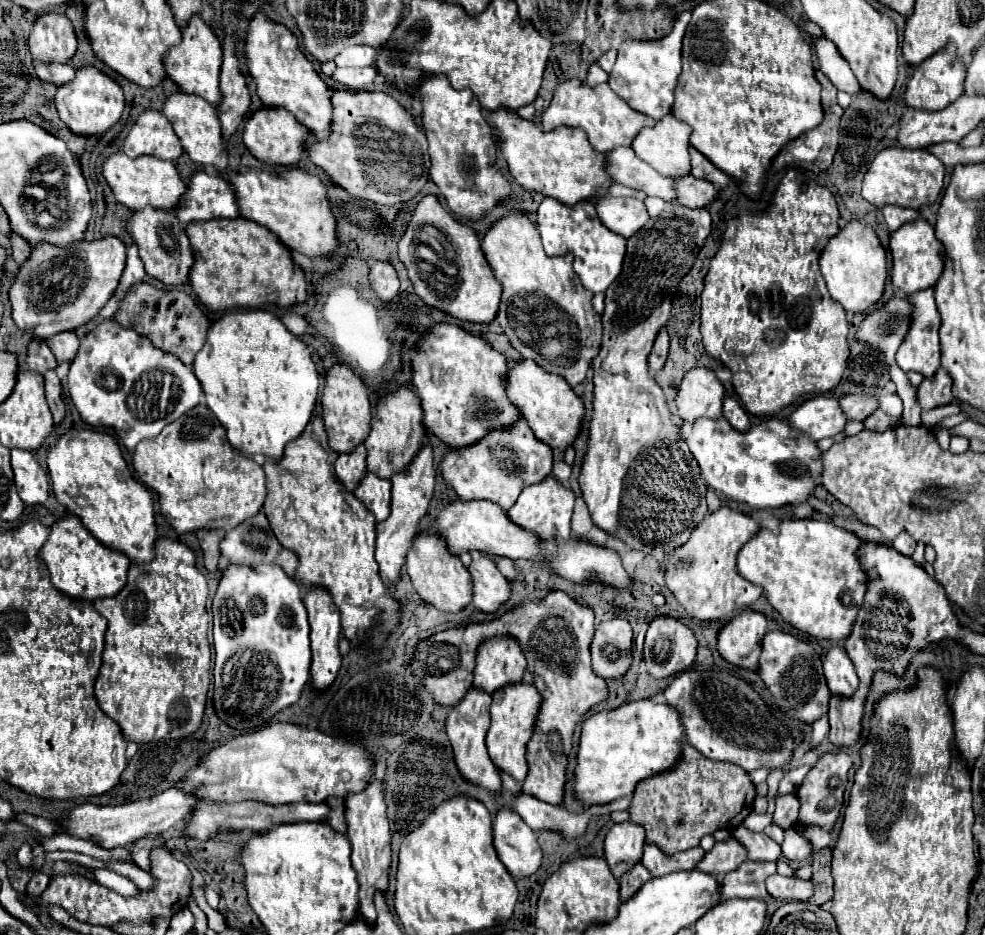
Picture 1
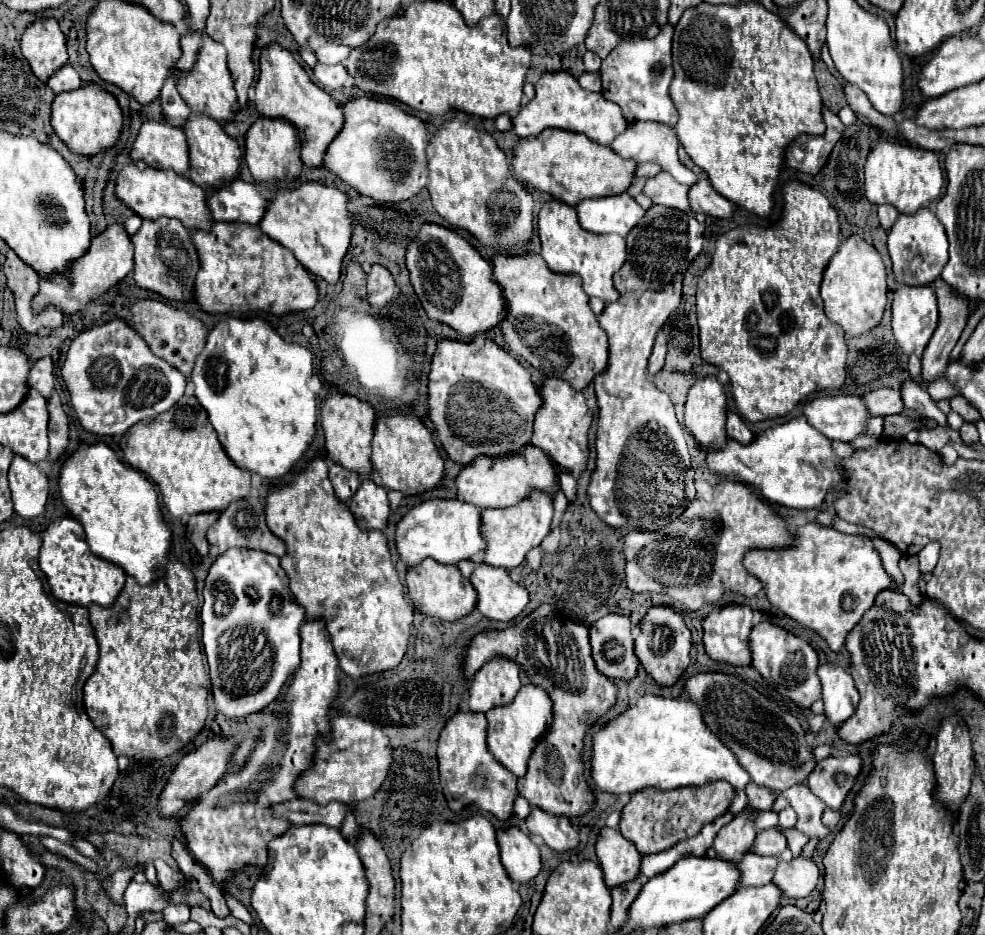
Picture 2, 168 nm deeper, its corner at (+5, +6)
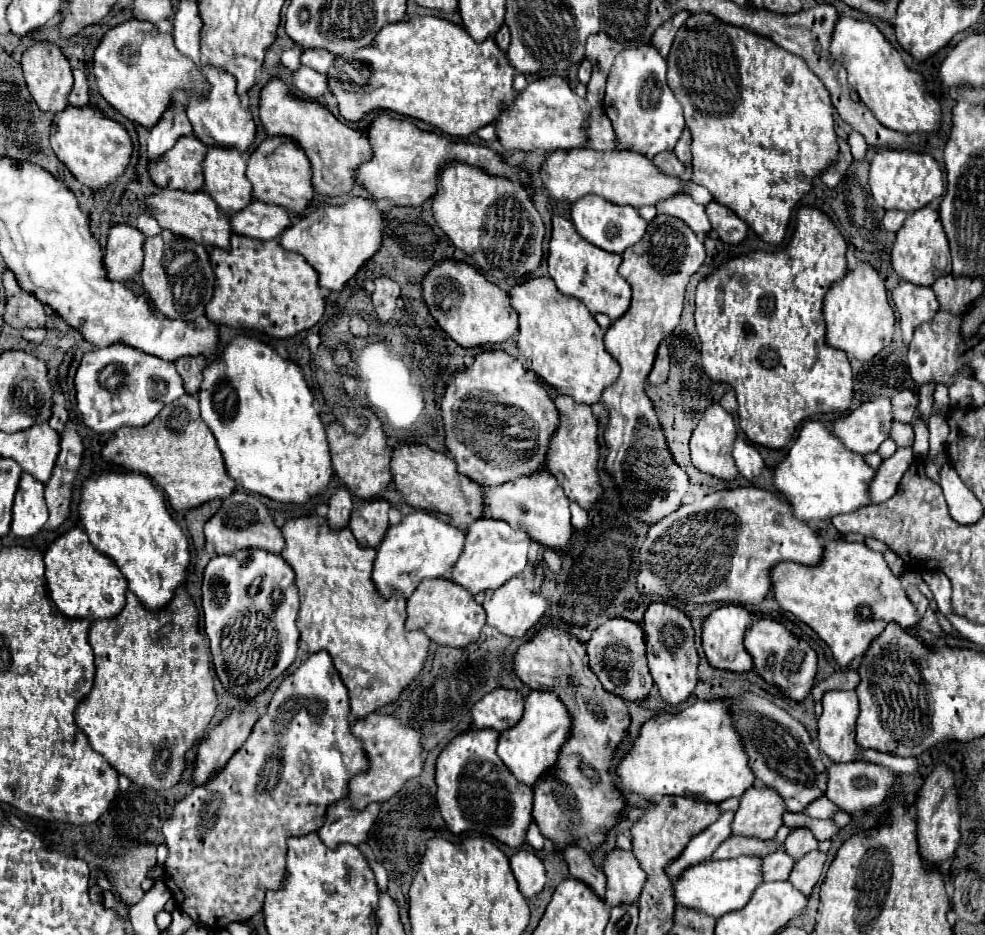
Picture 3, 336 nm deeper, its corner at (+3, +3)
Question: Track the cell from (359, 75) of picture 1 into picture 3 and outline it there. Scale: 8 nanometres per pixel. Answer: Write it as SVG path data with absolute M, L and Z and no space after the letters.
M302 66L296 70L292 78L292 86L304 92L308 98L332 98L328 88L328 74L318 74L316 70L310 70L308 66Z

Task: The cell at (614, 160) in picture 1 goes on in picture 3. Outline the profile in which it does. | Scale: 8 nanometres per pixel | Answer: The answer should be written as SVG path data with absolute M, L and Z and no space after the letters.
M672 194L670 198L656 202L656 208L662 214L682 218L698 236L702 236L710 230L710 222L708 222L708 216L704 212L704 206L696 204L688 194Z

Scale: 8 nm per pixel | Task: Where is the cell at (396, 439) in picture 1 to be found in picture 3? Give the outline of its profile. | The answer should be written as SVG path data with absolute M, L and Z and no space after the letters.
M400 442L392 450L390 458L390 472L392 472L392 486L396 492L404 496L404 500L412 508L422 508L428 512L444 512L452 518L454 526L468 528L472 520L484 514L482 510L482 486L472 482L468 476L456 470L452 458L442 452L434 452L426 444L414 442Z

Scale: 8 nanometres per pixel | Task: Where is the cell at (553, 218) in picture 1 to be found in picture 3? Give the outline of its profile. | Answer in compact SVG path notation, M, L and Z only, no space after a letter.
M564 216L552 218L548 272L562 294L580 298L592 314L604 312L606 316L610 316L610 320L620 318L630 306L630 286L618 274L620 264L622 264L622 254L608 254L606 250L586 242L574 230L574 224L570 220L566 220Z

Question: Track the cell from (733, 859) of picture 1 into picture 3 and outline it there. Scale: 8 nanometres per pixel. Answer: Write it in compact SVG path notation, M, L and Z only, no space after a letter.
M754 784L740 798L740 808L732 822L732 836L758 836L762 840L774 838L782 826L786 806L772 788Z

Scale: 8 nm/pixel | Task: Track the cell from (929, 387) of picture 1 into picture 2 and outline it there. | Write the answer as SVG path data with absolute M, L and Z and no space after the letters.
M940 277L934 281L934 285L936 285L940 319L922 355L922 377L926 381L942 377L948 355L966 327L966 313L968 313L968 299L964 295L952 291L952 287L944 283Z

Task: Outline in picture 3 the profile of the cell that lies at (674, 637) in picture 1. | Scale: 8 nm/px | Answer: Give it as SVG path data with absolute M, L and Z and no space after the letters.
M652 602L644 614L642 630L646 630L646 648L648 648L646 654L648 654L650 674L658 686L660 696L672 706L684 702L692 694L698 682L696 676L698 652L694 646L694 630L688 616L672 604Z

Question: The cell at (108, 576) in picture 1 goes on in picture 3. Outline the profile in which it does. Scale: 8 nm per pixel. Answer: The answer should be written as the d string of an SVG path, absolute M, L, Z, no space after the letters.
M72 528L58 536L44 554L48 592L56 608L70 618L86 618L90 622L98 618L112 618L118 614L126 600L128 582L120 574L118 566L104 554L100 554L88 540L82 528Z

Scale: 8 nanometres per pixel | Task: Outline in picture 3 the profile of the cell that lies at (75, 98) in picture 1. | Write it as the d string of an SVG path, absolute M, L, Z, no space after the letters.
M94 104L84 108L68 106L66 110L58 112L52 122L50 144L56 156L90 190L100 190L114 182L126 170L132 156L132 140L126 128L120 122L104 116L104 112L100 112L100 108Z

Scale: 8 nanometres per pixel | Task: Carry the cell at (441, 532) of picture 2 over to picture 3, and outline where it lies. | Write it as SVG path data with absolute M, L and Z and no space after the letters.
M414 510L402 518L398 526L388 528L386 538L378 546L378 556L374 560L372 580L384 598L390 598L392 588L402 592L408 598L422 578L438 578L448 576L458 562L458 554L462 554L462 542L466 538L466 530L452 526L450 522L440 520L434 514L424 510Z

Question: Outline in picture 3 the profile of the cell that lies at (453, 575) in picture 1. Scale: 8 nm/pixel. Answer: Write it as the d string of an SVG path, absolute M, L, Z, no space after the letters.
M430 578L426 582L420 582L418 590L414 590L414 594L408 598L406 612L408 612L406 626L410 630L420 628L436 644L458 648L476 642L486 622L484 608L474 600L474 596L464 586L450 582L450 578Z

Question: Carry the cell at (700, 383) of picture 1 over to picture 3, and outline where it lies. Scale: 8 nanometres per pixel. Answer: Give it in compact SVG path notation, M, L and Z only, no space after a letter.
M712 402L702 418L696 422L694 430L692 430L692 438L690 438L690 454L692 454L692 464L710 474L710 476L716 476L716 478L722 478L722 480L732 480L736 478L738 470L736 470L736 464L734 464L734 458L732 458L732 442L736 438L736 426L734 426L734 418L730 412L726 412L718 402Z

